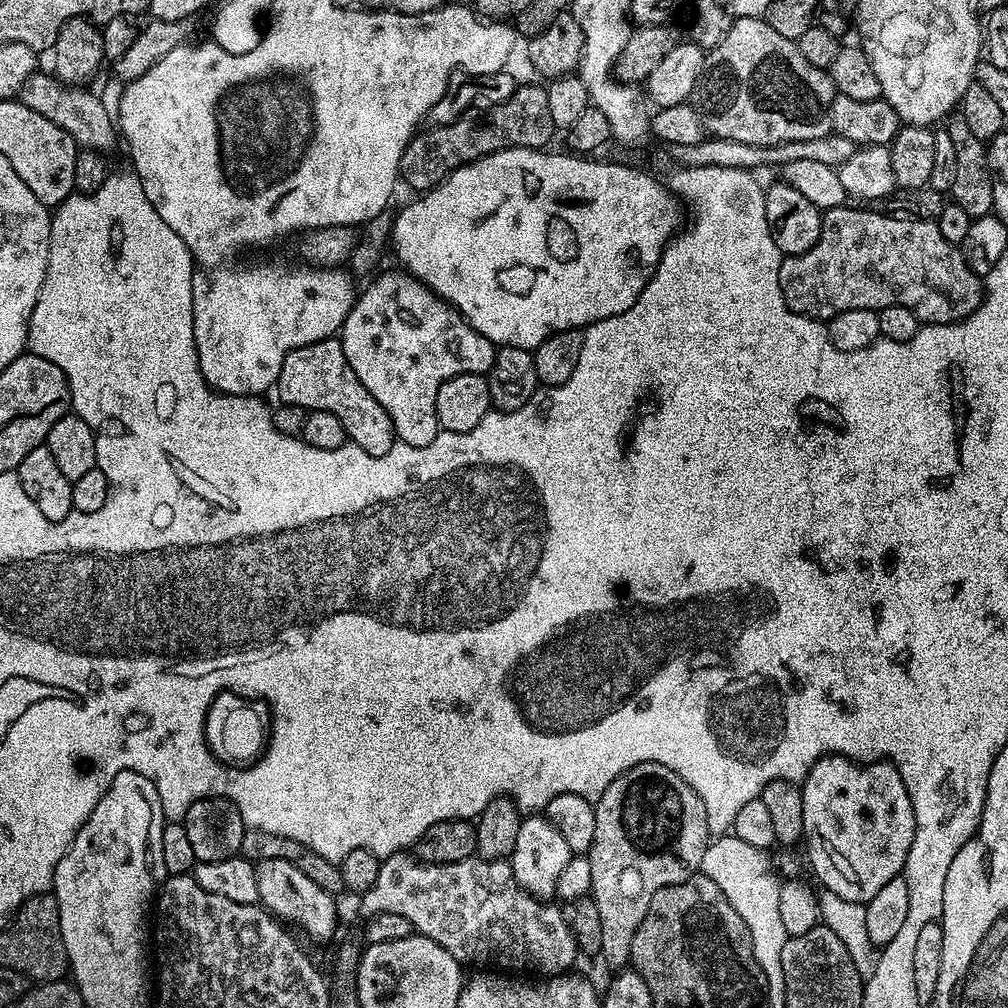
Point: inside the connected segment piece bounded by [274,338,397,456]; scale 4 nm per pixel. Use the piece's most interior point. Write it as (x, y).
(316, 377)

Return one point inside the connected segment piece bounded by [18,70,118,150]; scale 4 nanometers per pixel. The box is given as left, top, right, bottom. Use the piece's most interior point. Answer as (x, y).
(83, 116)

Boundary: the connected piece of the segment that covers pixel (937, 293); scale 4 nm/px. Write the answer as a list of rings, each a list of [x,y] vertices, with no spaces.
[[[864,206],[848,207],[828,208],[823,213],[824,225],[816,245],[806,254],[781,259],[782,294],[795,312],[827,322],[846,310],[906,306],[924,324],[954,324],[978,310],[984,299],[982,277],[966,262],[957,245],[942,238],[935,220],[887,216],[884,212],[867,212]]]

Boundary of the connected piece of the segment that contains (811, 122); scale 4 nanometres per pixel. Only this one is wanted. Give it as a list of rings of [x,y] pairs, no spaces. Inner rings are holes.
[[[738,16],[733,19],[729,32],[720,43],[713,48],[707,49],[704,58],[704,69],[700,75],[700,80],[696,83],[694,107],[700,116],[703,131],[707,133],[709,137],[718,140],[746,142],[759,148],[773,148],[776,144],[785,144],[786,142],[794,142],[795,140],[809,140],[810,138],[822,138],[823,136],[829,135],[829,133],[832,132],[830,106],[832,105],[833,95],[834,89],[831,75],[823,68],[810,66],[810,62],[806,62],[806,58],[802,58],[797,41],[782,38],[782,34],[778,34],[778,30],[774,30],[774,26],[770,26],[767,19],[759,16]]]

